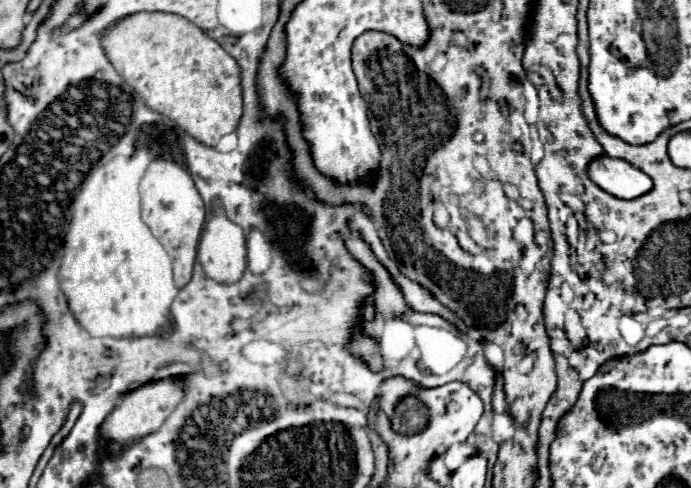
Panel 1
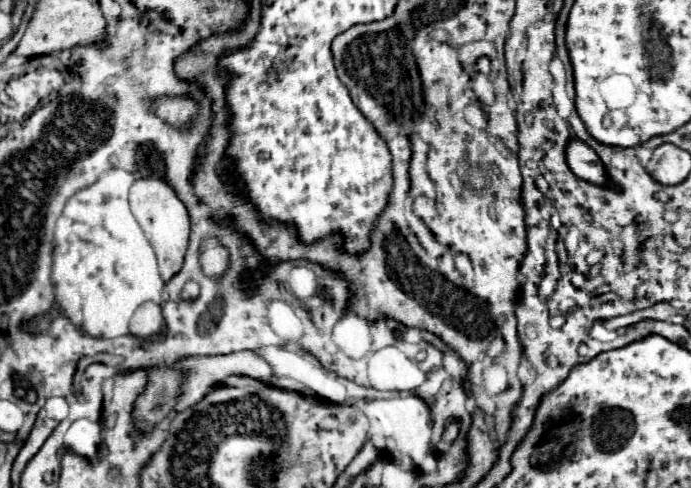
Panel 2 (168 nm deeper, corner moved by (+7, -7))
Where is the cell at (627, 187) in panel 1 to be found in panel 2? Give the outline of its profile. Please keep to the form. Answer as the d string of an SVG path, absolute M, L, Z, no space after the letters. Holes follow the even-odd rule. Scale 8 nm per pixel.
M577 137L569 139L569 147L565 149L565 157L567 157L567 163L569 163L571 171L577 177L581 177L581 179L585 179L589 183L597 183L597 185L607 183L607 175L605 175L601 159L581 139L577 139Z

